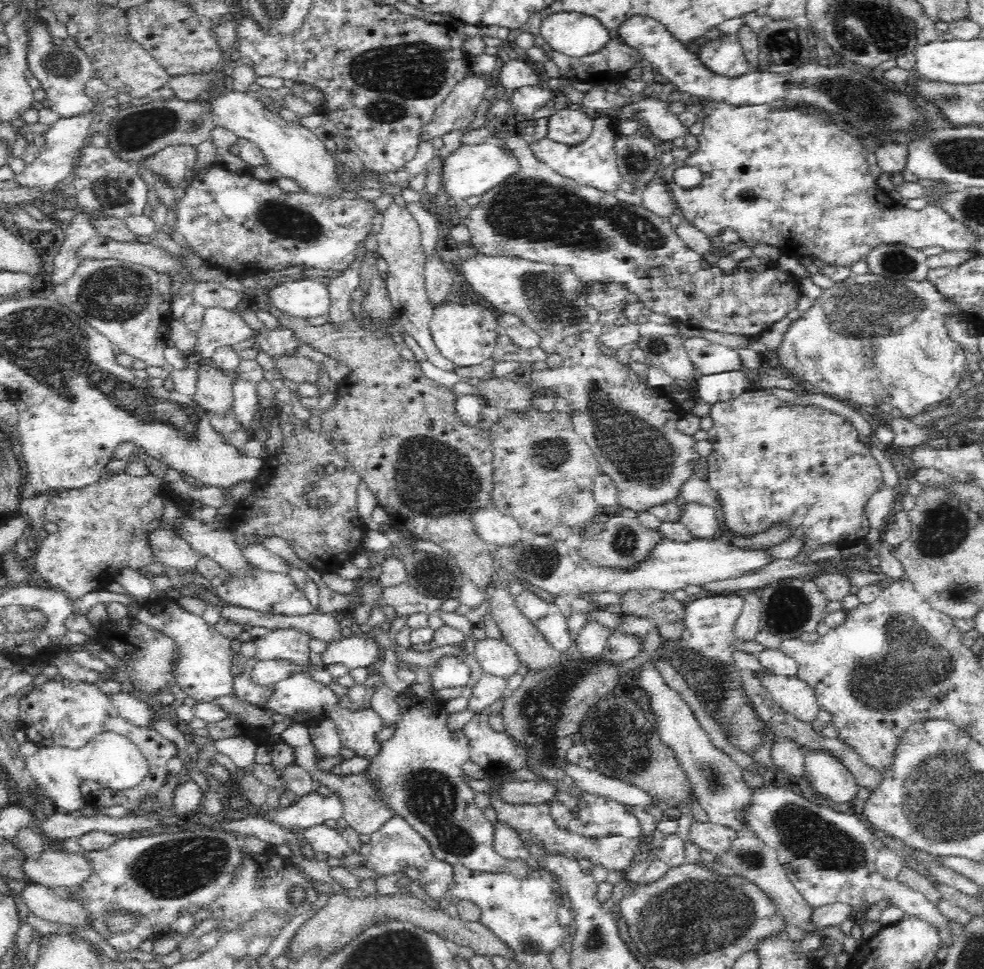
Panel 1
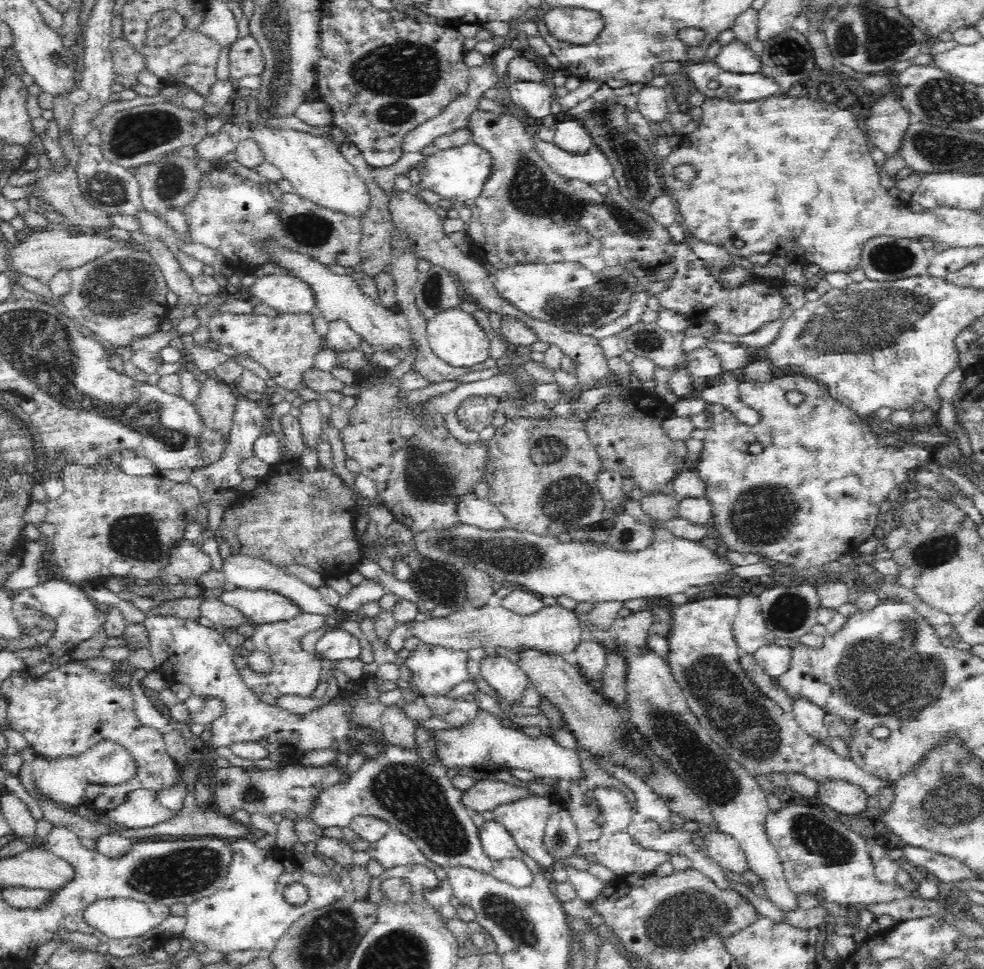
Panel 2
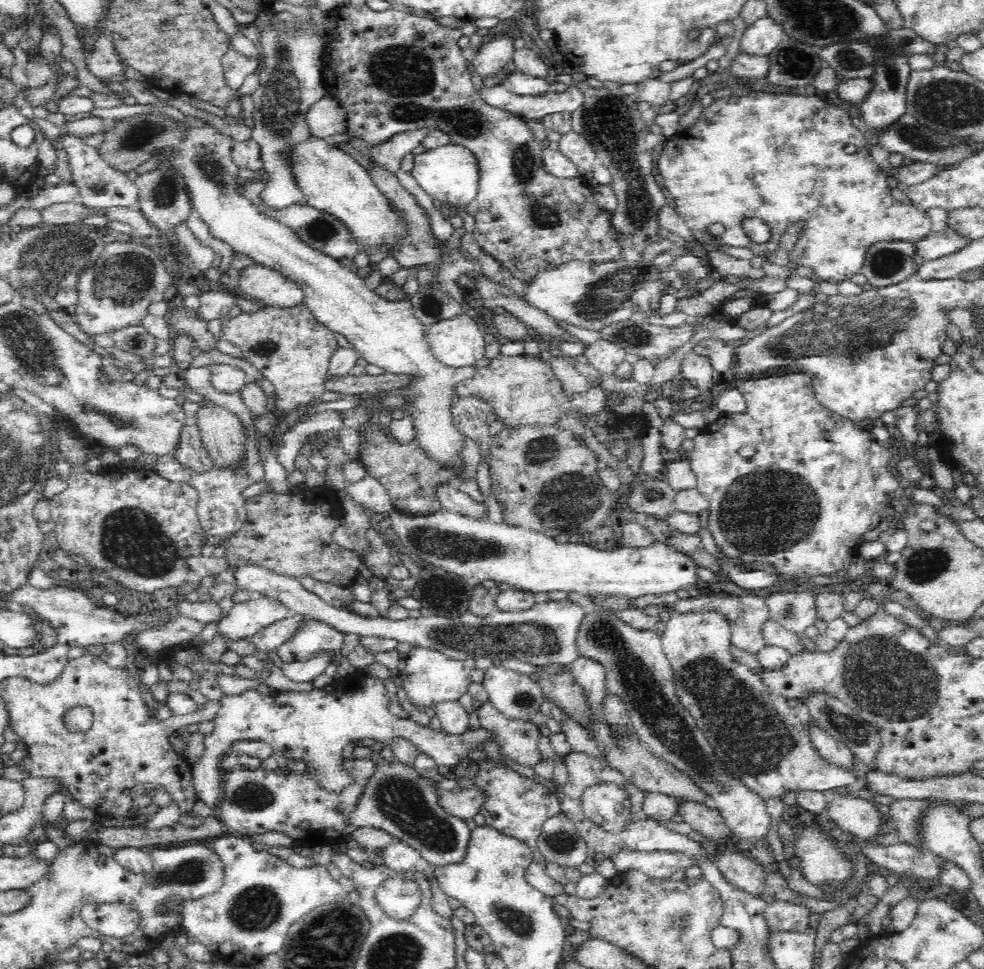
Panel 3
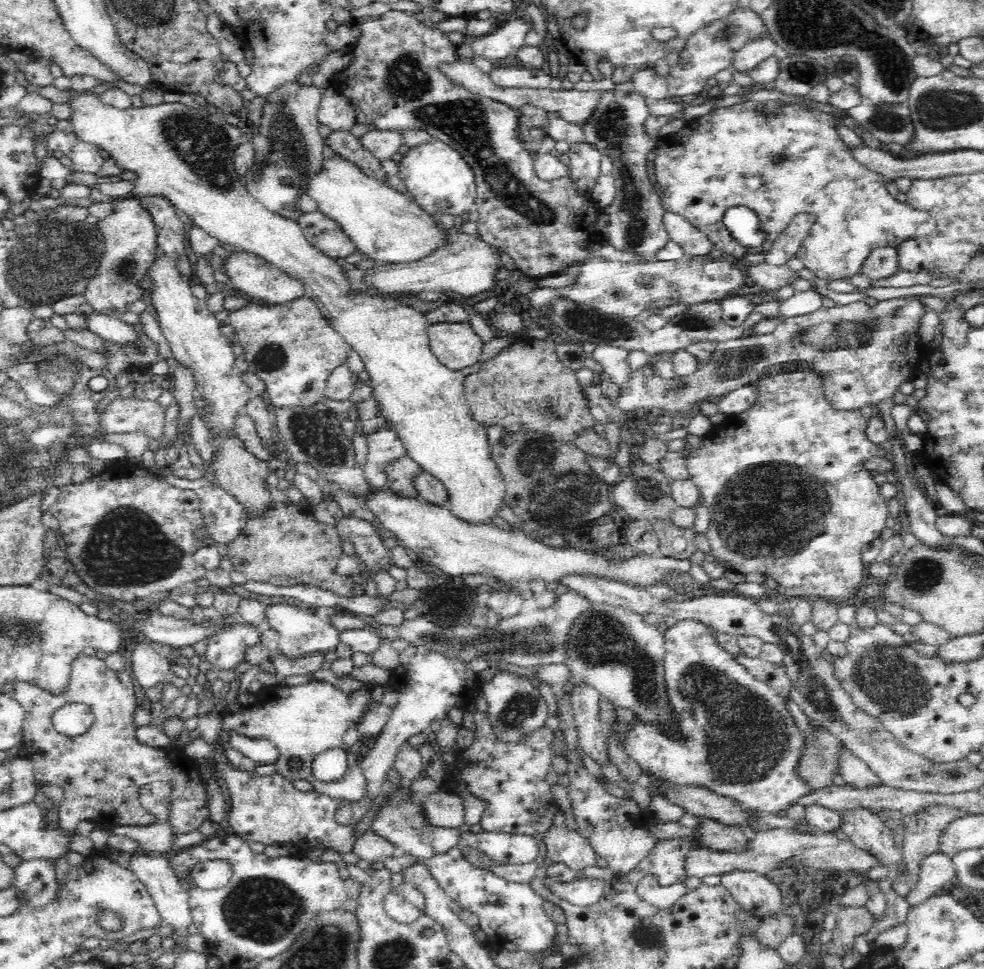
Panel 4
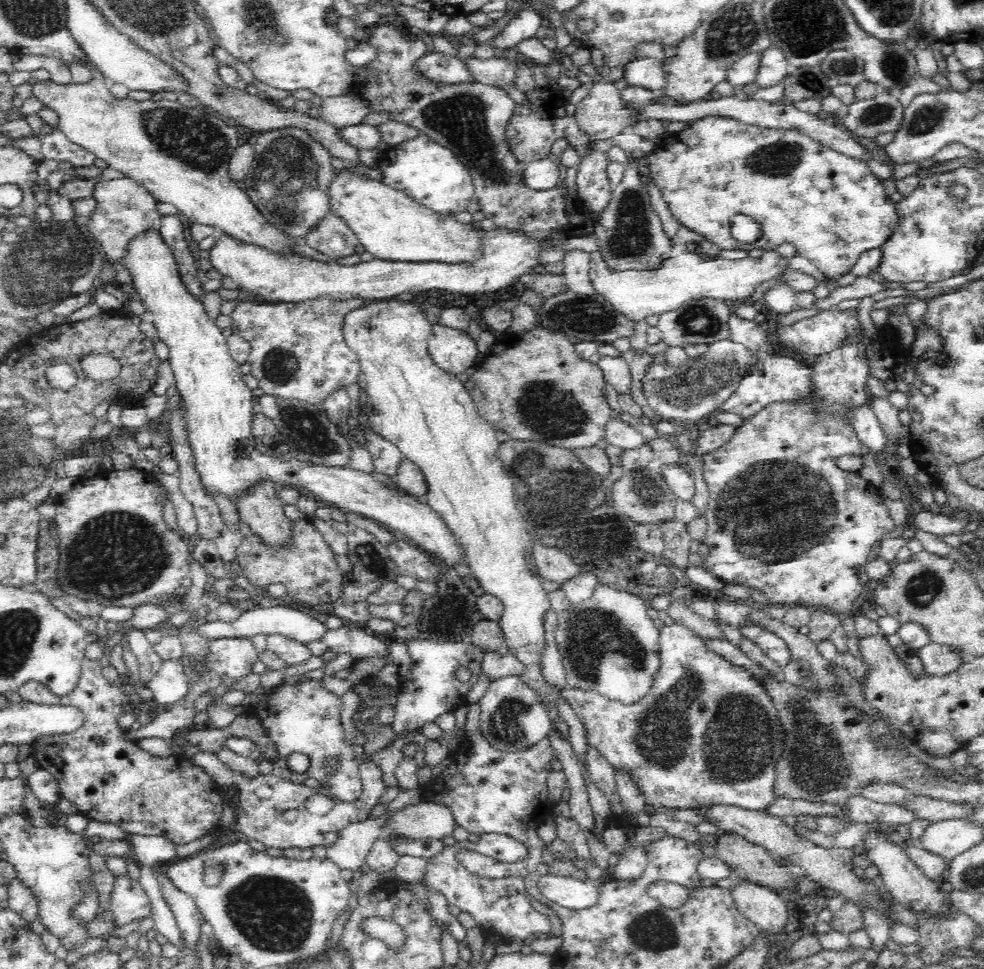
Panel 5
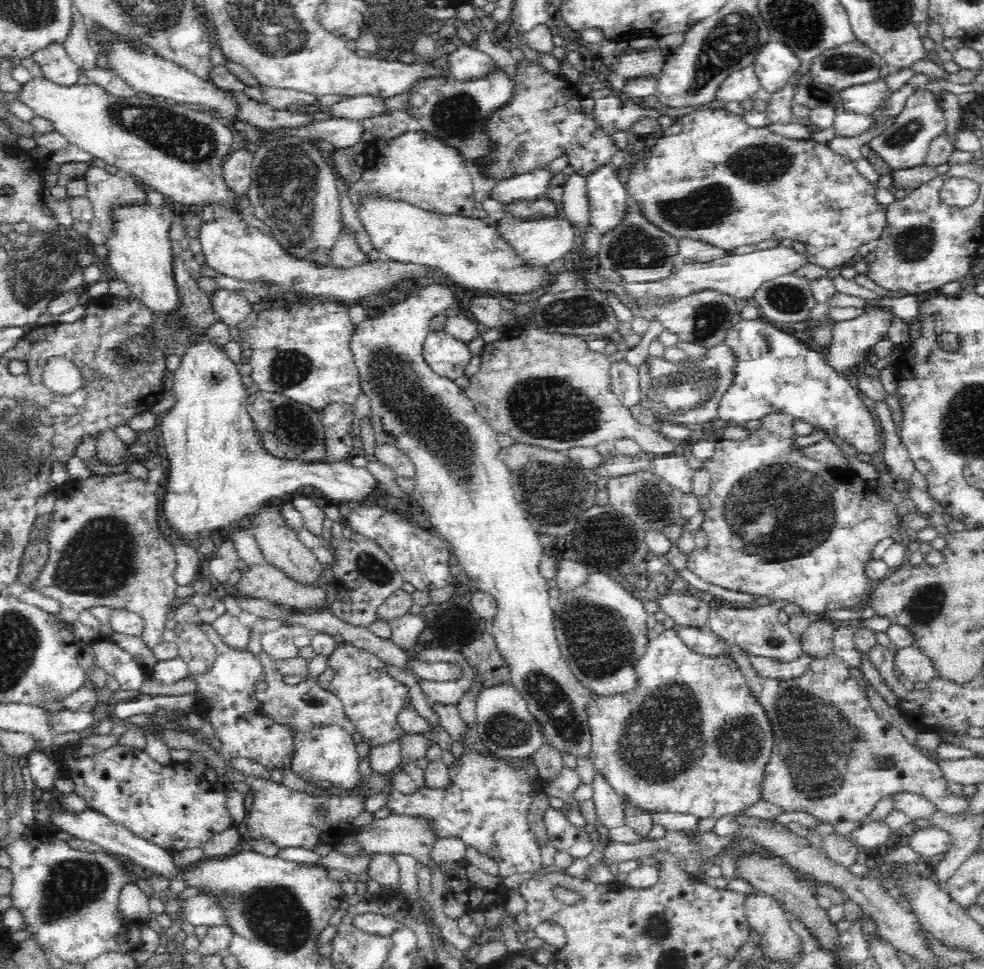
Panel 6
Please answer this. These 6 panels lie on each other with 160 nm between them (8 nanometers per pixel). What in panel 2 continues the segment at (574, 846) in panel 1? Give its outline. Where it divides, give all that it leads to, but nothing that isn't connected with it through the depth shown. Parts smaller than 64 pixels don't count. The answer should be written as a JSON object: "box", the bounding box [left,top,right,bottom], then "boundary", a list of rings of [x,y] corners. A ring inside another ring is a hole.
{"box":[491,786,668,875],"boundary":[[[601,786],[593,790],[597,800],[596,822],[600,825],[601,836],[599,840],[581,842],[574,853],[574,856],[584,856],[594,854],[596,862],[610,869],[614,875],[628,874],[654,874],[657,867],[668,860],[668,854],[654,850],[645,850],[642,846],[634,843],[634,840],[628,835],[628,826],[631,822],[632,810],[626,794],[614,787]],[[534,794],[530,798],[497,806],[491,810],[494,814],[494,820],[502,823],[506,831],[513,837],[518,849],[530,856],[541,868],[547,871],[552,864],[556,863],[556,857],[551,854],[549,848],[545,846],[545,829],[548,819],[552,813],[555,813],[560,807],[561,802],[554,796],[540,796]]]}

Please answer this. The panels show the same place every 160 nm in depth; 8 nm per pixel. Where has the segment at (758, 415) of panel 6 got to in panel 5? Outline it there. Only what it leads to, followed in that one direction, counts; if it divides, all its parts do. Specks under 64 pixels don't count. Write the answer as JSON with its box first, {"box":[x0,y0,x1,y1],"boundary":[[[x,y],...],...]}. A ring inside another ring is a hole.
{"box":[720,303,886,452],"boundary":[[[738,303],[732,306],[729,314],[729,339],[750,347],[757,356],[757,364],[751,367],[749,376],[746,376],[738,386],[738,389],[724,402],[720,410],[733,412],[743,419],[752,418],[759,410],[766,408],[770,402],[796,402],[802,398],[808,398],[810,394],[810,379],[808,373],[812,366],[802,363],[792,356],[784,356],[776,353],[773,344],[760,325],[753,320],[744,320],[733,312]],[[870,406],[853,409],[847,412],[847,418],[851,420],[858,439],[865,445],[870,447],[870,451],[878,452],[884,448],[886,444],[886,435],[881,428],[877,415]]]}

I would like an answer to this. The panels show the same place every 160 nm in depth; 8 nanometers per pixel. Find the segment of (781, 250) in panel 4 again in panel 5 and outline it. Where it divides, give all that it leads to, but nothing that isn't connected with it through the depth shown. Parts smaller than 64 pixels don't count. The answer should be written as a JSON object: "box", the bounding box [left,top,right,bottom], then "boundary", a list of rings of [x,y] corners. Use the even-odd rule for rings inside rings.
{"box":[589,250,789,323],"boundary":[[[777,250],[764,251],[758,258],[748,256],[736,260],[719,256],[707,258],[695,252],[675,254],[663,260],[656,268],[646,270],[614,270],[600,253],[589,253],[589,257],[589,277],[593,291],[600,294],[606,302],[610,302],[631,323],[653,314],[670,312],[696,298],[738,303],[739,299],[750,297],[762,282],[774,278],[789,266],[789,259]]]}

